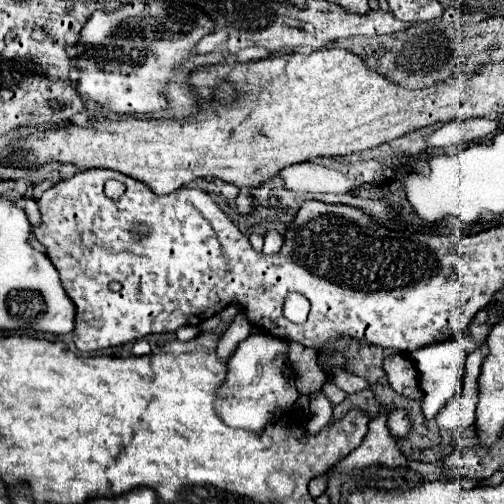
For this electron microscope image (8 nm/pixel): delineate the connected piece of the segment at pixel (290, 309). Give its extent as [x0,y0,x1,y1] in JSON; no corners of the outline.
[284,293,310,323]

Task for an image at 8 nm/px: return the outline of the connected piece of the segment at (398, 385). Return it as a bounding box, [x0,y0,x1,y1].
[384,354,422,400]

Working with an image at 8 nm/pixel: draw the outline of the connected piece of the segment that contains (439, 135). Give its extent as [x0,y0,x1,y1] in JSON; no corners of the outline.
[424,118,500,148]

